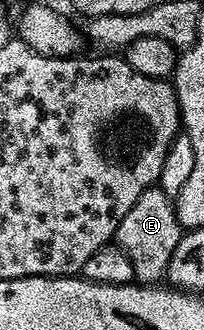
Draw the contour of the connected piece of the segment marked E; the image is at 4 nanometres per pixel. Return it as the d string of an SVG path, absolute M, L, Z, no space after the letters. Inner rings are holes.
M155 186L144 190L144 194L136 198L136 206L132 206L128 214L124 214L113 243L131 260L137 283L157 285L166 275L168 258L172 258L172 250L176 250L176 242L180 242L183 231L171 193L169 196L162 186Z

